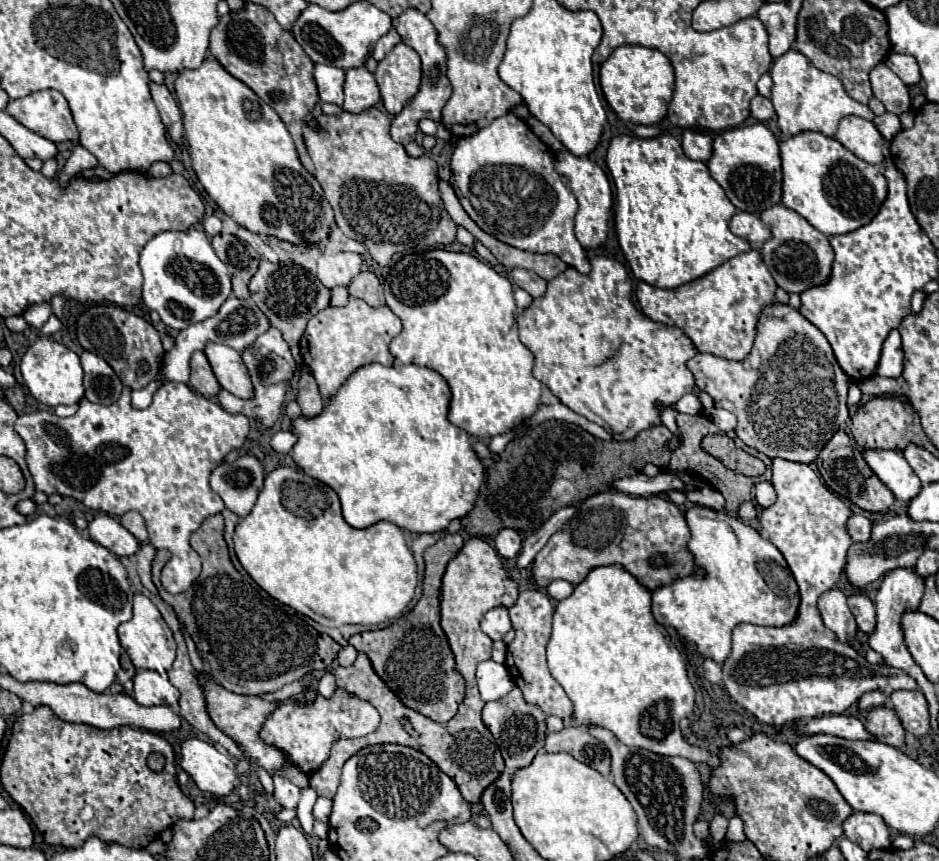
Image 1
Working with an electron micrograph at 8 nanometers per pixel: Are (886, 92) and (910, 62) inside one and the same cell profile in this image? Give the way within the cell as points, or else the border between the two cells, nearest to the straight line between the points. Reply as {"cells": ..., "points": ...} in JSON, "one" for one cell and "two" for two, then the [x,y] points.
{"cells":"two","points":[[884,62],[911,88]]}

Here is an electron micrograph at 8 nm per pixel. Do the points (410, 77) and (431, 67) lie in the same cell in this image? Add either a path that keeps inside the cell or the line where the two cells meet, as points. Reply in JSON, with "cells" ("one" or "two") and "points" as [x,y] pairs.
{"cells":"two","points":[[392,117],[398,115],[404,108],[404,105],[416,95],[421,83],[420,56],[412,47],[408,47],[408,45],[402,42]]}

